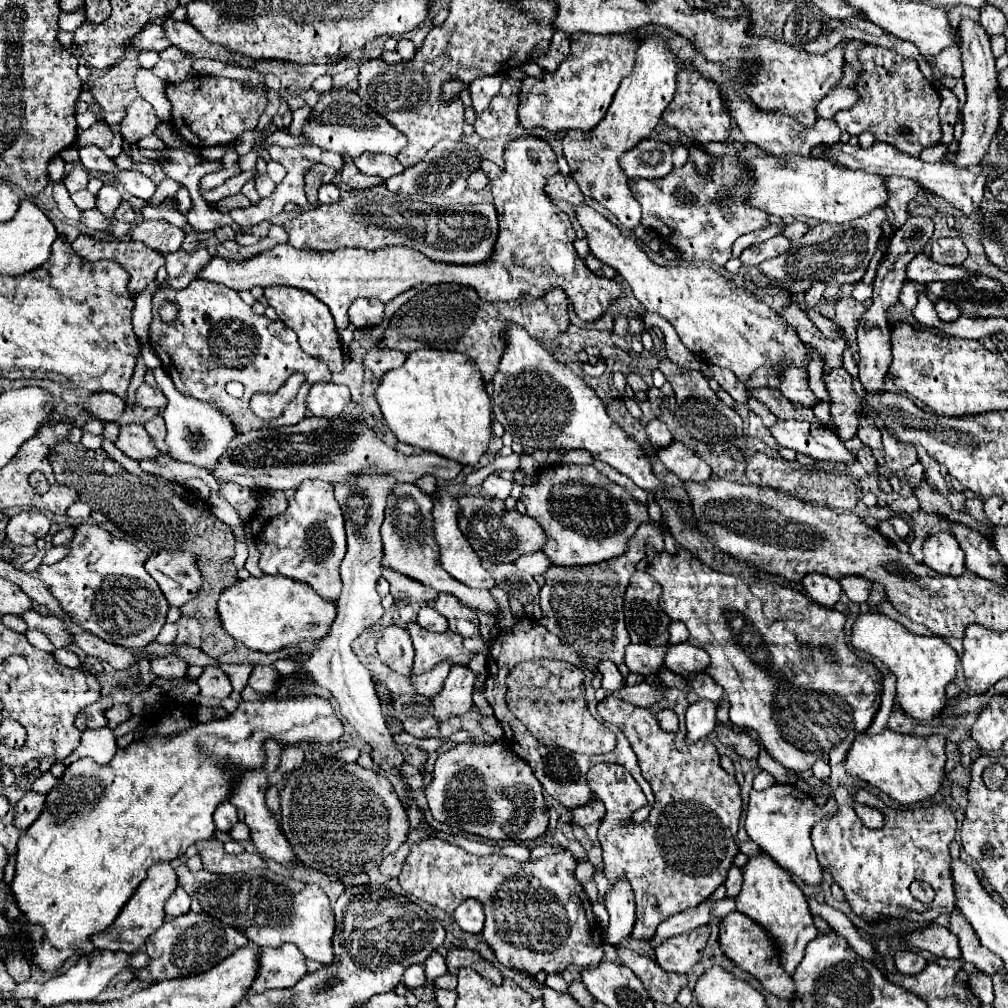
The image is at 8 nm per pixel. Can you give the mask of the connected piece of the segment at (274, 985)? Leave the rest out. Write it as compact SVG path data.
M294 944L280 948L260 948L260 970L252 984L256 994L266 990L292 988L306 976L306 958Z

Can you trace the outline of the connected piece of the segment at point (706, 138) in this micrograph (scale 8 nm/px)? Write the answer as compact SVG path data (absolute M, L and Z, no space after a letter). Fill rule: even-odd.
M682 68L678 72L678 88L670 106L664 110L664 120L668 126L684 132L688 140L704 142L726 142L730 138L730 116L724 112L724 104L720 104L720 92L716 92L714 80L704 80L704 76L694 70Z

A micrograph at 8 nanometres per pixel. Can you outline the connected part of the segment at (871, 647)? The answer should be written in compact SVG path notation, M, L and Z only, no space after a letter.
M862 614L854 624L852 644L870 656L876 656L896 674L896 702L906 716L916 720L932 720L942 714L948 702L944 690L954 680L958 666L958 654L942 638L914 636L900 622L894 622L888 616Z

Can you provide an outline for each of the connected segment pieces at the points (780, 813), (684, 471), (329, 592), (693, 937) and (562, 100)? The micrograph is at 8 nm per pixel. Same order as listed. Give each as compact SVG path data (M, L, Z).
M774 784L762 792L750 790L748 808L744 828L746 834L784 870L802 878L808 884L822 882L822 866L816 860L816 852L810 840L810 830L816 822L836 812L836 802L828 800L822 808L814 804L814 800L792 784Z
M672 442L668 448L658 450L658 458L670 472L674 472L684 482L690 480L702 484L712 476L712 468L680 442Z
M306 480L288 498L288 508L284 514L264 522L264 528L260 534L256 534L254 542L260 550L258 566L264 574L280 574L292 580L304 580L306 584L318 586L318 596L336 602L342 586L338 568L346 554L346 534L344 518L332 490L334 488L328 482Z
M700 926L692 932L672 936L654 950L654 960L664 972L686 974L702 958L708 936L710 926Z
M574 34L572 56L554 74L544 74L544 80L532 76L522 80L518 122L522 128L546 128L548 132L558 130L590 130L594 128L608 110L620 80L630 74L634 54L640 40L632 34Z

